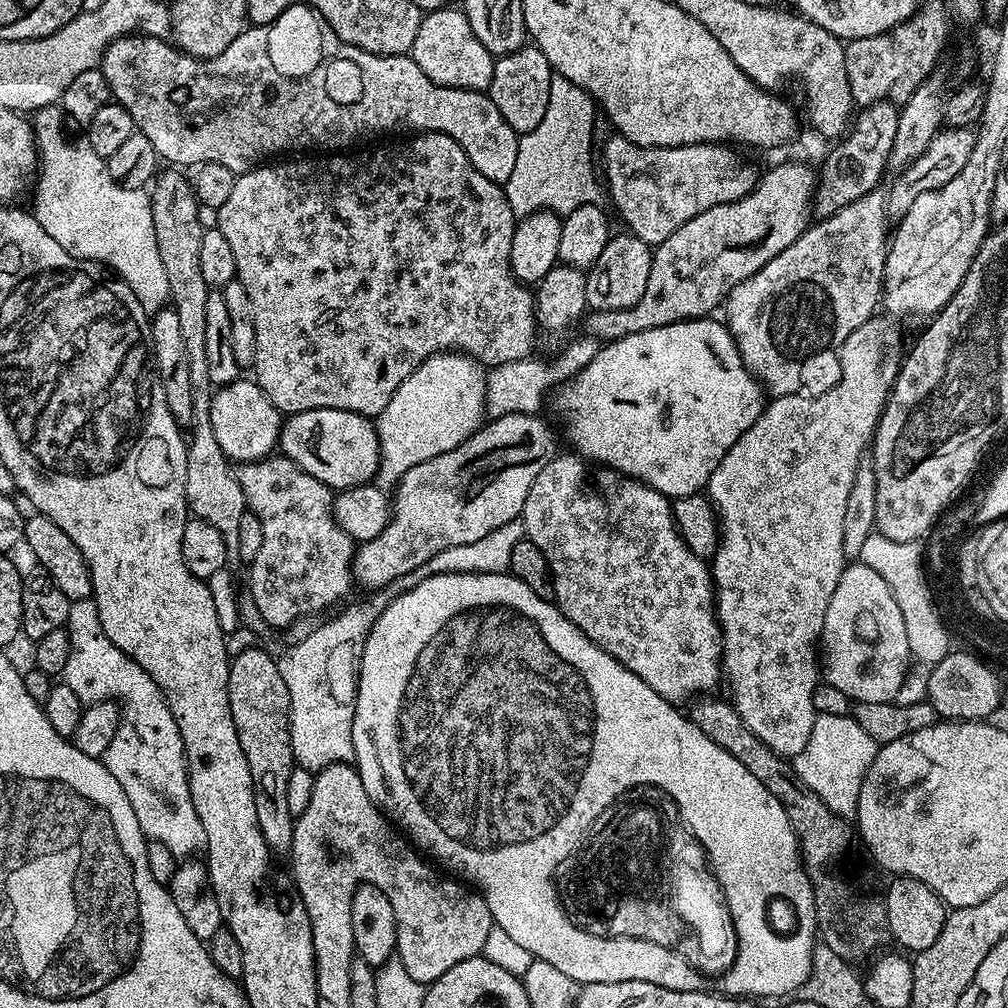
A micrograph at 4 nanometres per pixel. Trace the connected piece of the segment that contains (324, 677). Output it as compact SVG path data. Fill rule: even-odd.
M390 582L384 588L368 594L365 600L352 604L349 608L341 607L333 620L325 624L317 623L312 632L301 640L289 643L289 648L278 656L282 682L286 682L286 690L290 694L290 742L292 743L293 761L301 768L309 768L313 774L328 764L339 764L351 761L354 757L352 727L354 726L354 710L356 709L356 681L360 655L368 632L376 625L376 619L386 610L386 606L404 591L398 590L396 583Z

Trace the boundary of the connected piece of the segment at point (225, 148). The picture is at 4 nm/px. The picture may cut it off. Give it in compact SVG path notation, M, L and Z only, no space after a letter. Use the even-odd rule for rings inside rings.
M298 2L294 6L282 10L282 14L272 24L245 27L244 33L238 38L234 38L234 42L230 42L230 46L226 46L226 50L222 50L222 54L218 54L213 60L199 60L197 56L183 55L175 43L169 42L167 39L145 34L131 34L114 40L104 50L98 67L104 73L106 82L110 86L112 100L121 104L128 111L130 118L136 124L136 131L146 134L146 138L150 138L150 146L154 146L157 157L161 161L168 160L164 162L172 166L185 166L184 164L199 166L218 162L218 166L227 166L231 172L239 174L249 172L265 158L275 157L272 156L275 152L292 154L295 153L292 152L295 148L312 148L315 144L328 148L324 150L344 150L347 149L344 148L347 144L356 144L359 140L366 139L367 136L380 136L383 132L400 132L403 128L408 131L405 132L408 134L441 132L454 138L454 142L458 142L458 146L462 146L466 158L470 158L470 162L476 167L478 174L486 174L486 178L490 178L490 182L501 186L508 183L510 174L514 174L514 162L518 162L520 136L512 129L510 122L506 122L506 118L502 118L498 106L494 106L494 102L487 94L438 86L430 78L426 78L426 74L422 74L422 66L418 66L418 62L414 62L411 55L379 56L370 54L358 46L350 46L346 42L342 42L342 38L338 38L338 34L334 34L334 30L326 22L326 18L322 18L322 14L318 14L318 10L310 7L307 2Z

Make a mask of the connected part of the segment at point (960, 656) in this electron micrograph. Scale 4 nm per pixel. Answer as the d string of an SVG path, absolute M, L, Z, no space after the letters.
M949 651L928 673L927 701L932 704L937 717L948 722L984 720L1000 704L1000 680L983 664L974 651Z

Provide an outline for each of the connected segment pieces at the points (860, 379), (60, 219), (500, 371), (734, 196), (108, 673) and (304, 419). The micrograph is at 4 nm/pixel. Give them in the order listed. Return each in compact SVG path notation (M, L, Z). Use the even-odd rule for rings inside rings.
M880 318L866 321L840 347L840 381L821 396L801 398L800 396L778 396L765 407L764 413L730 446L726 458L718 462L714 474L708 480L706 495L716 510L720 525L720 543L717 544L710 560L712 583L716 589L716 616L720 619L720 635L724 638L722 653L722 672L726 684L732 687L731 703L736 713L750 726L752 733L759 740L766 742L770 750L779 756L795 758L806 750L806 742L810 742L810 730L814 730L817 712L814 710L814 690L818 683L818 645L822 626L826 618L826 606L830 606L830 598L838 586L846 567L846 557L842 546L842 522L846 519L846 498L850 494L850 486L854 486L856 472L866 456L866 449L876 434L876 424L884 413L884 404L888 401L890 391L890 372L888 376L888 336L884 333L884 324Z
M59 103L42 106L31 113L32 133L36 136L38 153L38 181L36 188L36 220L62 246L79 260L95 260L103 264L121 280L125 280L134 290L134 298L144 311L155 314L164 308L170 300L170 282L166 282L166 270L162 266L162 257L158 254L158 238L154 238L154 214L152 213L152 197L142 188L124 188L114 178L110 178L110 170L105 157L94 154L87 142L71 144L64 137L63 124L66 124L64 109Z
M582 334L566 345L564 350L552 362L542 362L537 358L519 360L493 365L487 373L485 413L491 418L505 417L514 413L535 415L542 409L544 392L559 387L590 364L590 361L602 347L601 341L594 336Z
M612 134L604 144L604 172L608 175L606 192L612 195L612 204L618 215L624 219L625 229L649 246L658 246L678 226L690 222L690 218L698 218L702 210L710 210L710 206L718 206L726 202L741 200L749 196L758 183L758 172L748 164L740 164L740 160L731 152L731 147L724 144L687 144L677 148L640 148L625 136Z
M89 598L69 603L66 631L72 649L62 673L63 684L70 686L85 705L101 704L104 700L115 700L120 705L118 730L105 750L102 762L110 774L118 778L122 790L126 790L138 826L148 840L162 842L178 858L199 853L196 851L206 845L206 834L190 794L182 734L178 722L174 722L170 714L164 691L132 656L106 638L95 600Z
M323 408L291 413L280 425L278 448L287 460L333 490L375 481L380 471L376 425L369 417L359 416L350 410Z

